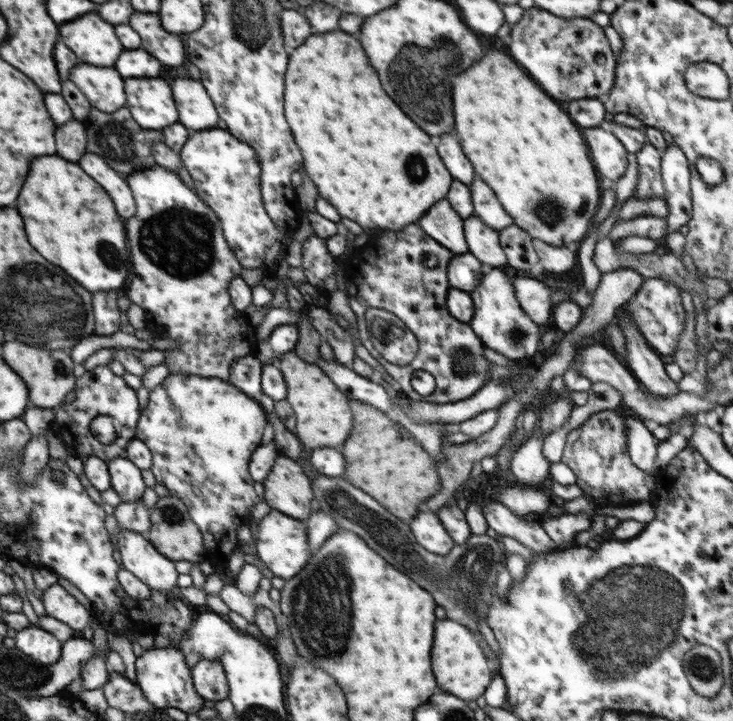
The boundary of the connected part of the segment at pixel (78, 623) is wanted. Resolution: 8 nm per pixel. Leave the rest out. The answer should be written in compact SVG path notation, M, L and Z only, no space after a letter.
M52 584L42 592L41 601L48 615L60 620L79 634L90 622L88 610L72 594L68 594L60 584Z

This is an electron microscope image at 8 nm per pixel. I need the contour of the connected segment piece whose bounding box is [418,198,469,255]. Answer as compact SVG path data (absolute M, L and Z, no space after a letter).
M445 198L436 202L436 206L432 206L424 218L420 218L418 226L454 255L469 250L464 234L464 219Z

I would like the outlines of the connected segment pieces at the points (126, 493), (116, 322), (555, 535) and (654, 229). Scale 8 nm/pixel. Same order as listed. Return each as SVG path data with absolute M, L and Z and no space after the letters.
M114 458L107 463L112 489L118 492L122 502L136 502L146 492L140 468L128 458Z
M108 290L92 294L95 314L95 334L110 336L120 330L120 310L116 306L118 292Z
M565 513L559 519L547 519L541 528L545 530L558 549L561 549L563 544L574 544L575 537L583 530L590 529L591 525L588 514Z
M640 215L630 220L624 220L615 224L610 230L608 237L613 241L618 241L626 236L640 235L652 239L666 237L668 223L665 218L652 215Z

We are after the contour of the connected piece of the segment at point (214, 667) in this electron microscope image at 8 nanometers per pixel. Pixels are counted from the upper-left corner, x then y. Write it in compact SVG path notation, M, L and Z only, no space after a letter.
M200 659L192 667L195 688L204 700L224 700L230 694L224 666L218 660Z

